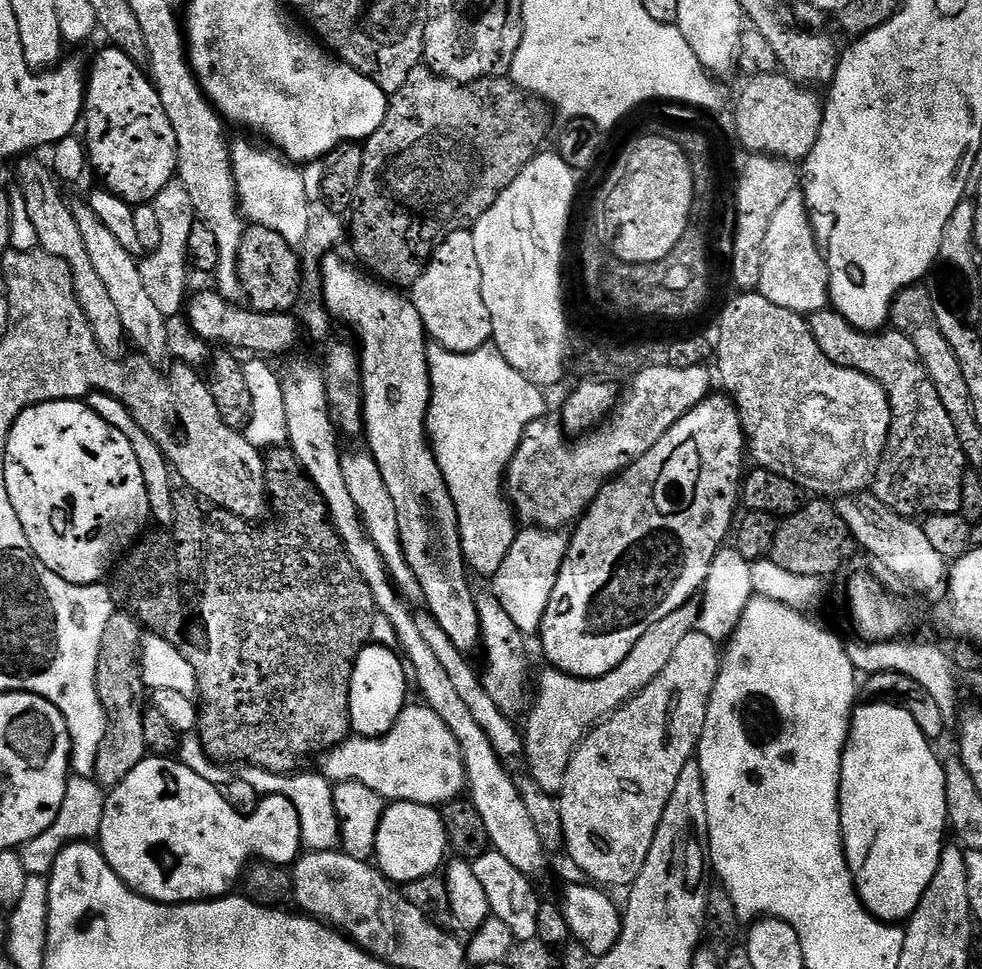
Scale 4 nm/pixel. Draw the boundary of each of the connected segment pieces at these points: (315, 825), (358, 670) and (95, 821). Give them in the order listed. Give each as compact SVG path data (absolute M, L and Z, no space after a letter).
M249 767L243 773L242 778L248 785L254 786L254 790L258 790L261 797L281 796L282 798L290 798L290 802L294 802L294 806L298 810L298 822L302 826L300 839L303 847L314 852L330 852L340 842L340 823L332 793L334 785L323 774L308 771L301 770L295 774L289 774Z
M369 643L358 654L350 682L352 732L369 738L384 736L392 729L398 714L406 707L409 699L408 684L410 688L410 676L406 671L405 661L399 655L396 657L390 649L376 643Z
M71 775L67 782L66 797L63 799L58 818L38 838L32 839L30 843L21 847L20 857L28 875L41 878L51 875L58 854L67 845L97 839L102 826L102 815L105 813L105 799L105 791L95 779Z

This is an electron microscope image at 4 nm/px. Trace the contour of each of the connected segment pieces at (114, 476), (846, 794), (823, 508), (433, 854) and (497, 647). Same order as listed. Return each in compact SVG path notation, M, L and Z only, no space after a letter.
M51 400L27 408L10 430L2 459L10 506L14 506L18 522L22 522L30 550L34 550L37 558L66 582L101 583L105 579L103 576L115 569L121 557L149 527L152 507L146 498L146 482L142 482L142 466L138 466L134 446L126 442L126 434L98 418L87 403Z
M864 702L853 711L852 725L848 727L848 741L844 747L844 757L840 767L840 832L844 836L844 856L848 859L848 868L852 879L856 882L856 893L860 896L865 908L878 920L885 922L904 922L914 914L918 902L922 902L922 894L926 894L926 886L930 886L930 878L938 870L938 862L942 850L946 846L944 832L949 831L948 807L946 806L946 774L941 757L936 757L933 741L922 734L918 722L905 708L887 702Z
M812 498L809 504L807 501L797 512L783 517L777 523L770 558L790 574L829 578L851 558L852 551L857 551L857 548L835 503L824 498Z
M392 802L385 807L384 817L378 826L374 860L384 877L393 884L403 886L423 876L439 873L445 863L444 852L448 851L444 818L433 805Z
M490 590L475 593L475 608L478 610L482 650L486 652L487 668L484 669L481 680L494 704L508 717L514 718L521 711L522 714L526 708L524 690L528 676L527 637L518 630L518 626L511 621L510 614L506 613Z

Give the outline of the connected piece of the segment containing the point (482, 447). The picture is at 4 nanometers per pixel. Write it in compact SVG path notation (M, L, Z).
M439 346L429 347L428 369L430 370L430 378L432 379L432 397L430 398L430 406L428 407L428 438L432 446L432 453L436 455L438 466L446 478L446 486L450 490L450 498L454 498L454 506L456 507L458 522L460 523L460 541L462 542L462 550L464 551L464 563L468 565L469 569L475 575L477 572L480 576L491 578L495 576L498 566L502 566L502 562L506 562L506 554L510 554L510 546L516 541L518 531L517 517L514 515L513 509L506 499L508 463L516 456L518 446L524 437L524 431L535 420L545 419L545 393L537 388L536 385L531 384L525 376L520 376L518 370L514 370L514 366L510 366L510 362L506 362L506 358L502 358L502 354L495 346L485 346L473 352L451 352Z

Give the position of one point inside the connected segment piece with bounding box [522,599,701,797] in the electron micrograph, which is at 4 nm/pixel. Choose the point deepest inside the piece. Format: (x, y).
(567, 708)

